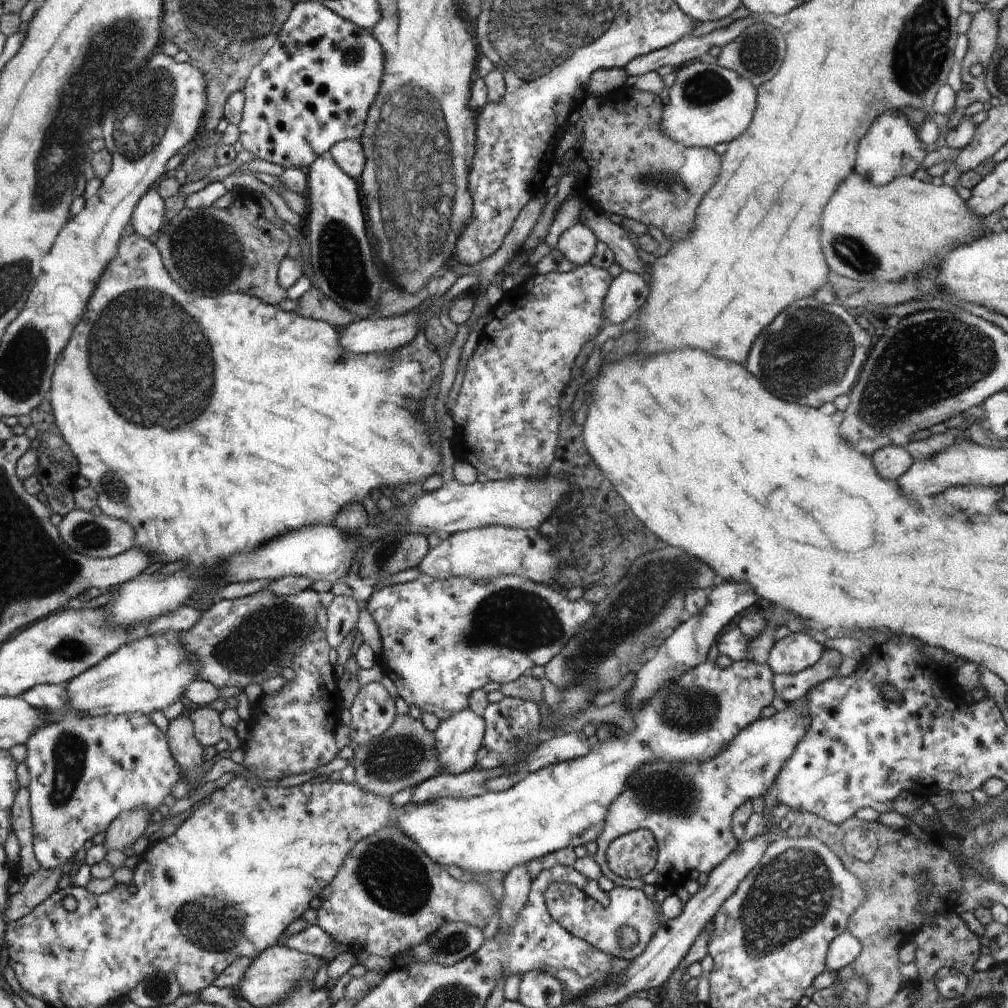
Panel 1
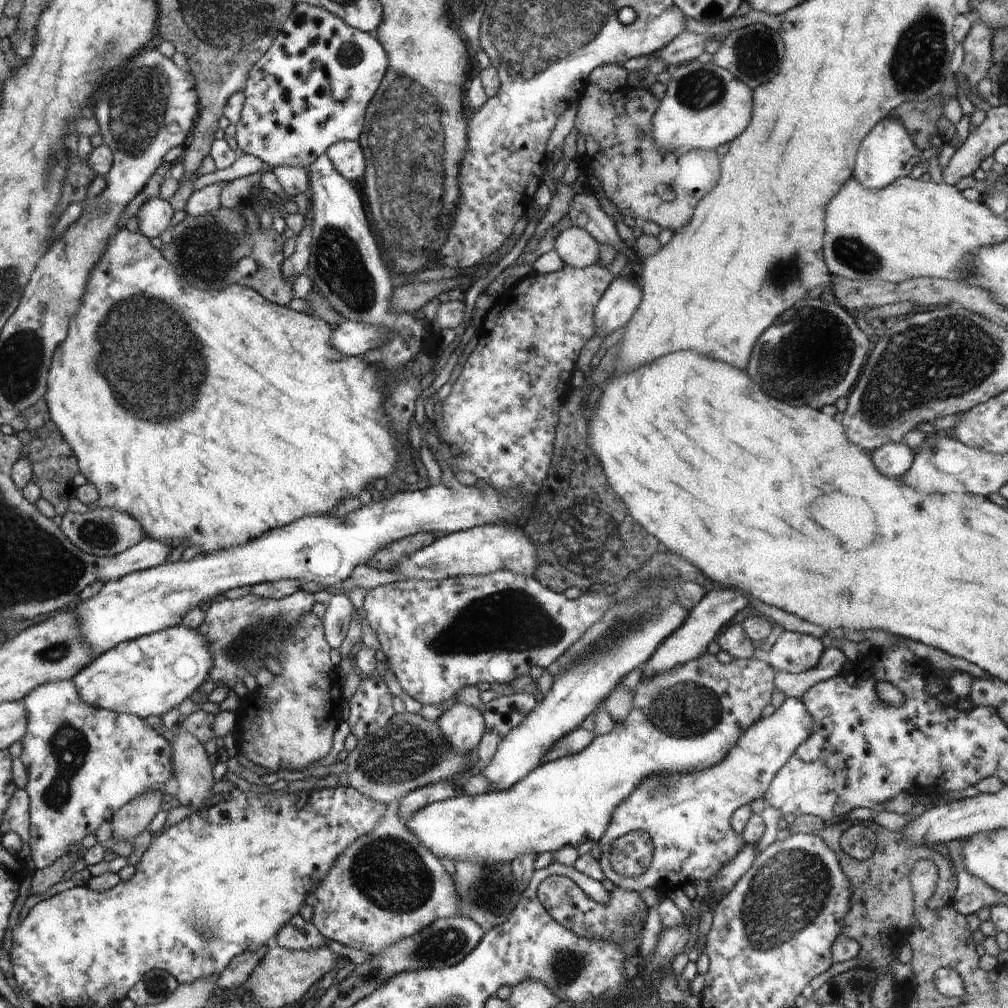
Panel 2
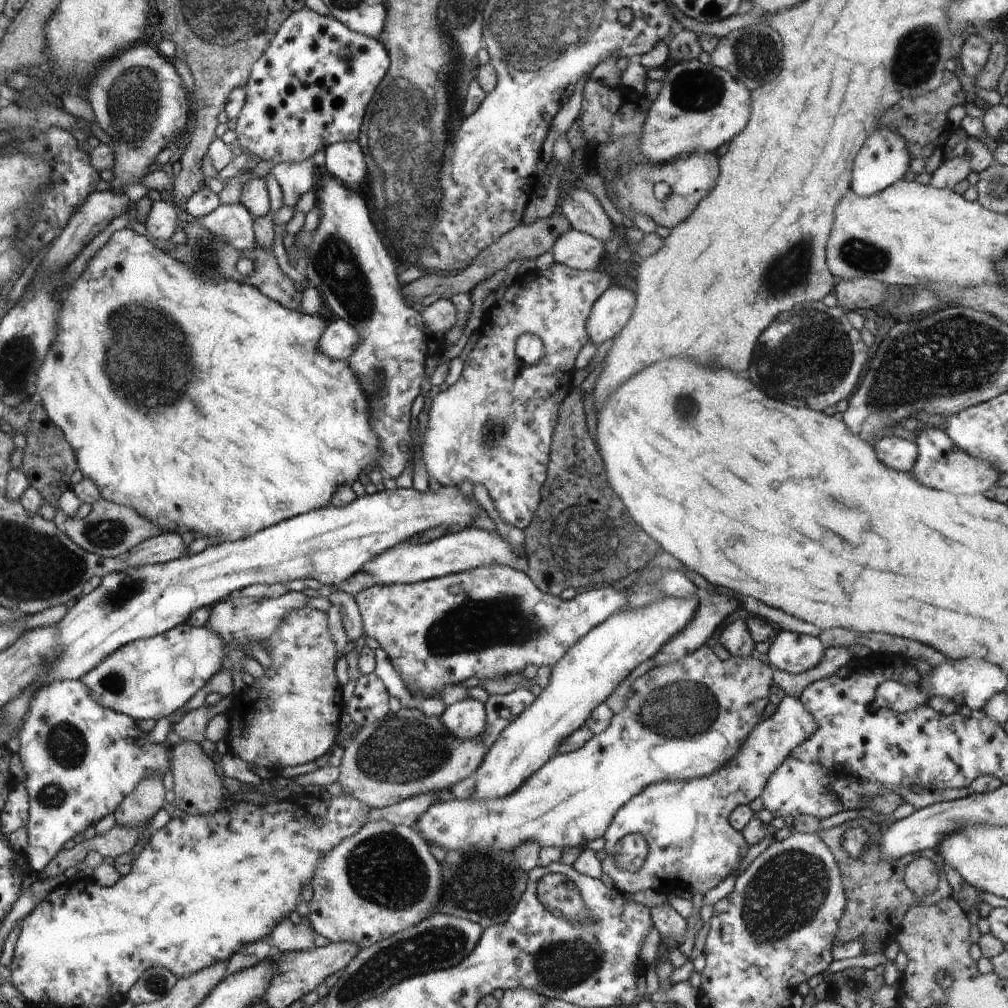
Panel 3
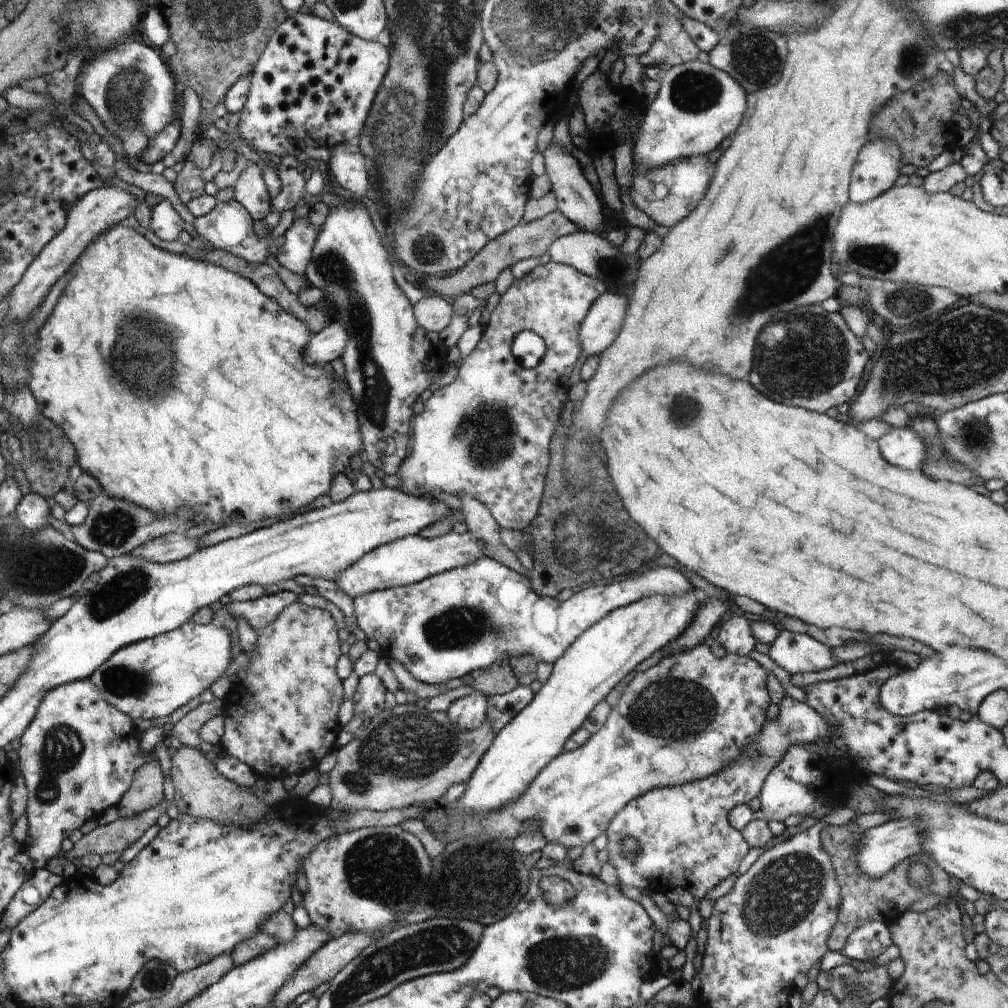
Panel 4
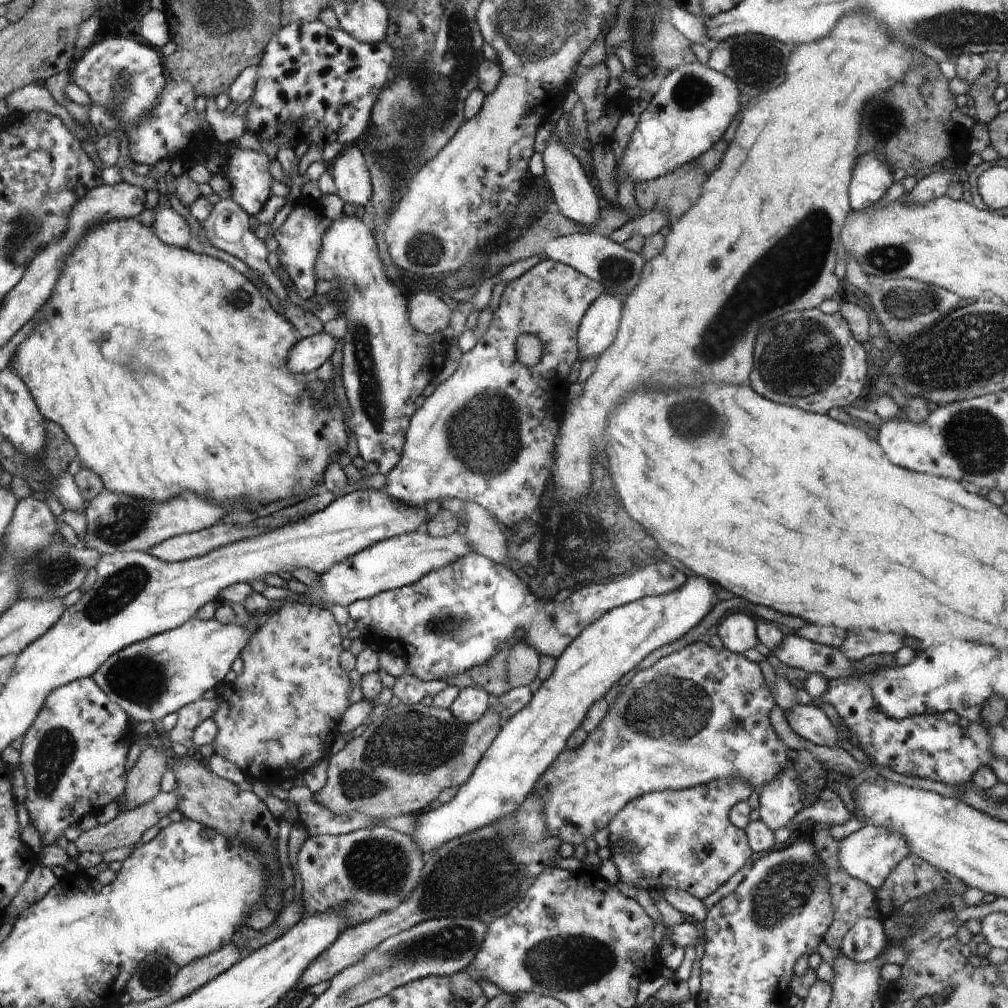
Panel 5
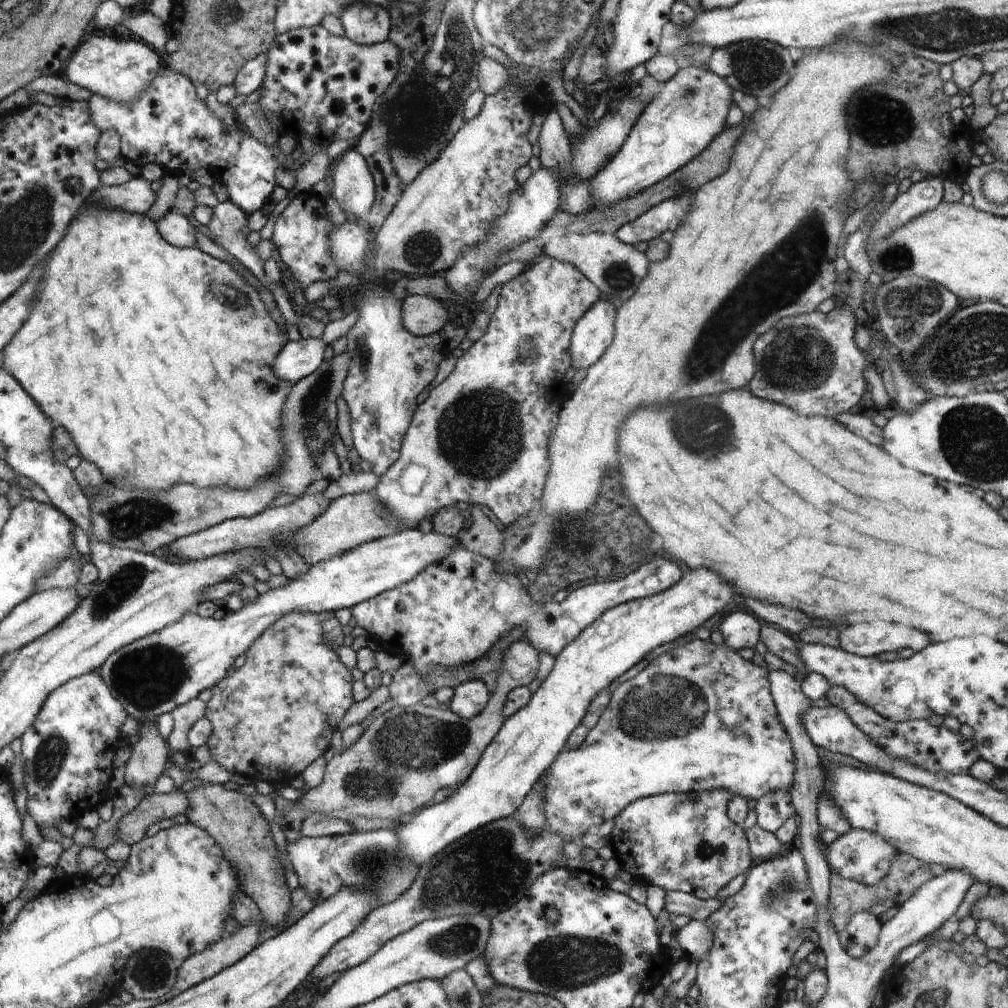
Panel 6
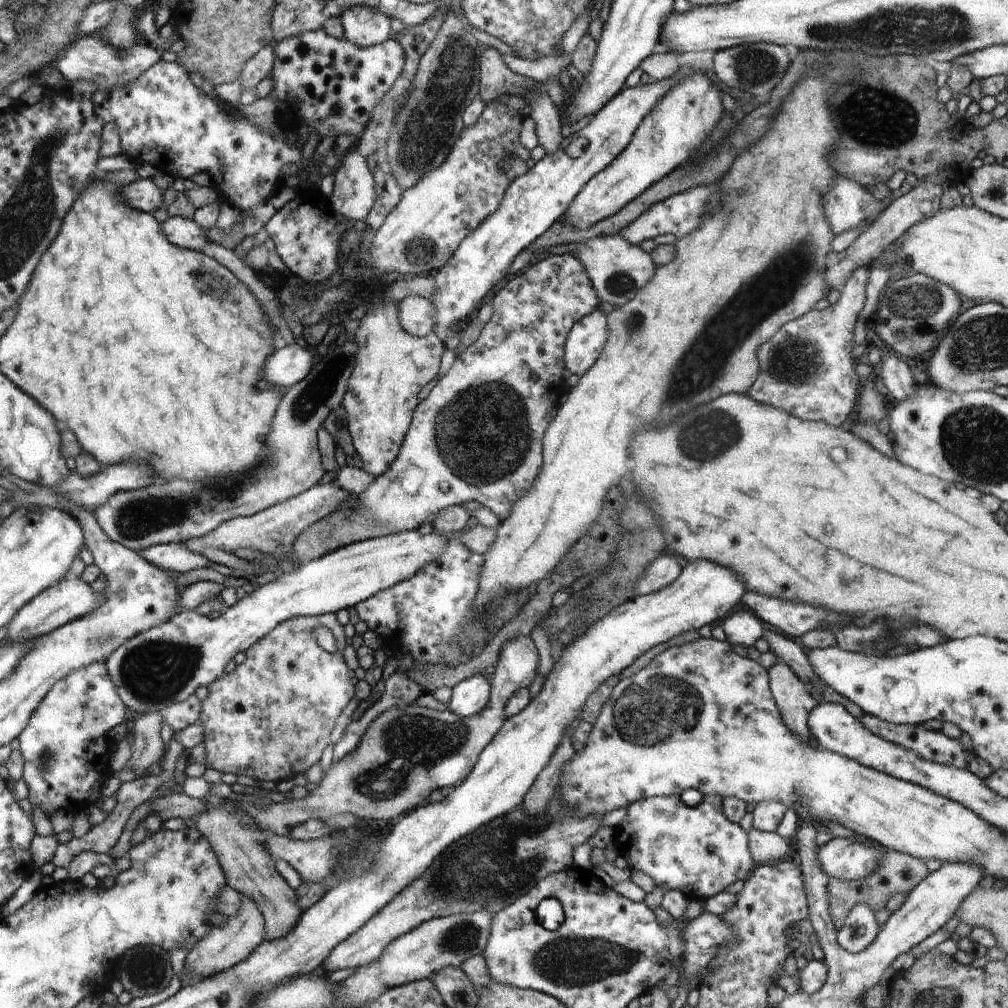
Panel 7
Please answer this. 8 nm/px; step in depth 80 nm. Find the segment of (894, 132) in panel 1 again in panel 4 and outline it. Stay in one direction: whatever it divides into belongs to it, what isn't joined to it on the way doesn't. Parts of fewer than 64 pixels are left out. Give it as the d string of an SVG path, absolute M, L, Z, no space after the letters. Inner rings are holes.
M874 139L864 145L852 167L849 200L865 203L890 190L903 164L900 147L888 139Z

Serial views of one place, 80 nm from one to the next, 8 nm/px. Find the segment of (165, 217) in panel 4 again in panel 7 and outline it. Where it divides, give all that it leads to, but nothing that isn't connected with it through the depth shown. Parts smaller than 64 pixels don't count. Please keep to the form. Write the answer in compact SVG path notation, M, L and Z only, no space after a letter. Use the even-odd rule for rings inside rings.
M179 216L168 217L163 224L164 234L172 245L198 253L204 253L208 248L210 241L206 232L193 219Z

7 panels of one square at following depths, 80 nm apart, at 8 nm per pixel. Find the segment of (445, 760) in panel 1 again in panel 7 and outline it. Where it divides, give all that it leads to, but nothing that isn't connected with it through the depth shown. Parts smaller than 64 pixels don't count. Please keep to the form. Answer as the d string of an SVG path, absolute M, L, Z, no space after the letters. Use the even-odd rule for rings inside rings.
M476 674L458 682L451 689L448 710L460 717L468 717L483 711L491 700L492 686L486 676Z

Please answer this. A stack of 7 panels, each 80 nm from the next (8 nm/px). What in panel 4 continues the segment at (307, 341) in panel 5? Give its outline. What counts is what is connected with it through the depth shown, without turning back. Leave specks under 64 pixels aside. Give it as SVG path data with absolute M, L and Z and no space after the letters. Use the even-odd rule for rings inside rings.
M329 321L328 325L311 336L310 343L305 348L305 359L309 363L325 365L344 354L349 341L348 333L343 323Z

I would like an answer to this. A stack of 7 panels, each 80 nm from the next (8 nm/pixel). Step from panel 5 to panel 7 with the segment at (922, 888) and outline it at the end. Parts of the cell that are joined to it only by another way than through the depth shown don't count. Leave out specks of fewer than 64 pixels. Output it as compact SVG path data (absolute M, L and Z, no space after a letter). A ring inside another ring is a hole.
M886 849L882 858L882 870L873 873L863 881L843 881L830 878L827 889L829 894L829 913L836 930L840 930L845 923L848 913L857 904L867 904L873 911L882 910L890 904L890 899L896 894L908 894L930 872L926 862L918 857Z

